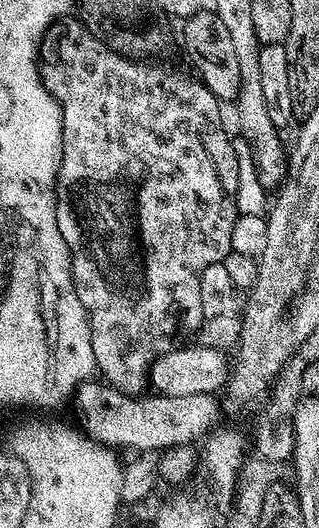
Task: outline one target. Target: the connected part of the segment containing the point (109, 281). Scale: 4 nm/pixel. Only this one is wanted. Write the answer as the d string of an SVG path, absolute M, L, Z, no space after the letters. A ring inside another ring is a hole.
M55 23L46 31L45 37L42 39L40 46L40 72L42 81L46 84L46 89L57 99L59 107L62 109L62 162L58 168L58 198L56 199L56 223L60 227L60 235L64 235L64 243L70 252L70 270L74 272L74 286L76 287L76 295L80 299L80 303L86 308L86 314L90 317L90 334L92 335L92 355L94 363L99 374L106 376L105 384L109 388L117 389L119 393L126 394L127 397L137 398L139 395L145 394L146 380L151 380L152 370L155 368L155 362L168 353L178 349L183 344L185 337L190 337L199 332L202 328L203 315L202 304L200 303L200 275L204 275L204 267L212 267L213 265L221 265L222 260L232 251L232 233L234 224L240 216L238 212L238 204L236 203L236 187L238 186L238 162L236 160L236 148L232 142L226 138L226 133L222 130L222 117L218 114L220 102L215 97L211 89L206 88L205 84L196 81L181 81L178 77L172 77L168 73L161 73L158 69L149 69L151 66L146 63L139 63L130 60L129 57L121 57L116 51L112 51L100 39L96 39L81 24L62 25L66 23ZM198 133L214 133L214 157L206 150L206 145L202 142L202 137Z

